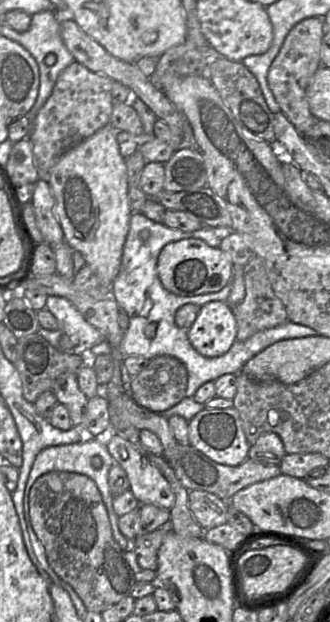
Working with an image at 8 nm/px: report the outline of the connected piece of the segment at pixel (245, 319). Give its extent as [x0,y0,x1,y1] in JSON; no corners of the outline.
[231,256,289,342]

